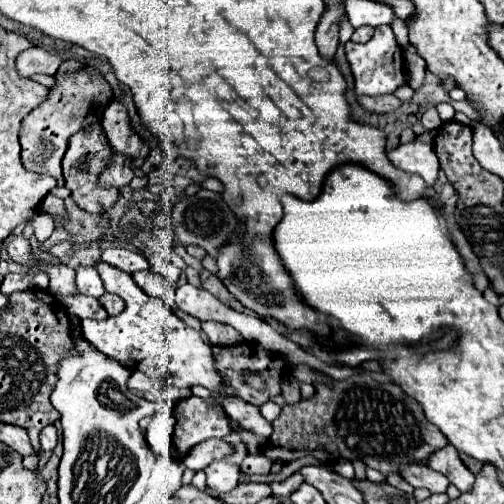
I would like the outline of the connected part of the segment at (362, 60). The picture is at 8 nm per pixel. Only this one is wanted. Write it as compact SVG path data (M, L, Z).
M378 26L372 40L366 44L357 44L351 40L344 44L346 58L350 62L350 68L356 78L356 94L362 96L380 96L380 94L392 94L396 88L406 84L406 70L404 70L404 58L402 50L394 38L394 32L390 26Z

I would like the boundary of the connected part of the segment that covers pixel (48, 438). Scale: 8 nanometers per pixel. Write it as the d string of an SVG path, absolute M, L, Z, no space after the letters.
M46 426L40 432L40 448L42 450L52 450L56 446L56 426Z

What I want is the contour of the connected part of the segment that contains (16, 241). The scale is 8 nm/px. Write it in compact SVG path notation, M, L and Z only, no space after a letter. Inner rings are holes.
M12 236L8 242L4 242L6 252L10 254L10 258L18 260L20 264L28 264L30 262L30 242L24 236Z

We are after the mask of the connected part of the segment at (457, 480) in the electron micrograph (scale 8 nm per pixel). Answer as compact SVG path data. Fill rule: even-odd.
M448 446L448 448L442 448L440 452L434 452L428 458L428 466L436 472L442 472L450 480L450 484L454 484L460 492L470 492L472 490L472 484L474 484L476 476L464 466L456 448Z

